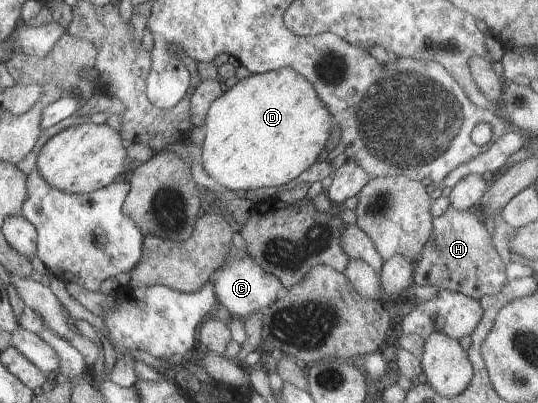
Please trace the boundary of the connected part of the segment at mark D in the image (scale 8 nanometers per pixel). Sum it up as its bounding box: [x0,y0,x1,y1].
[201,68,336,190]

